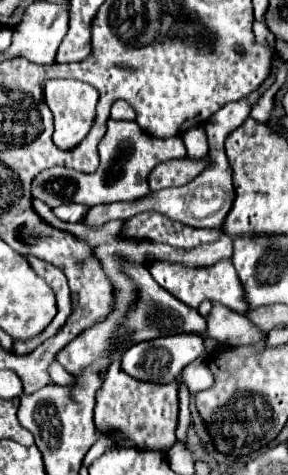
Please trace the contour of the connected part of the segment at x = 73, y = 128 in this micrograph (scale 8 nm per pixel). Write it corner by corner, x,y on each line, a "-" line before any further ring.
54,79
46,83
44,97
50,111
54,113
54,135
52,135
54,145
60,149
76,147
86,137
86,133
94,123
94,107
98,101
98,91
88,83
76,79

